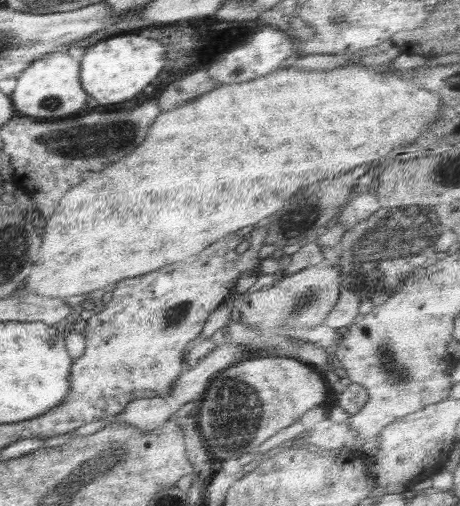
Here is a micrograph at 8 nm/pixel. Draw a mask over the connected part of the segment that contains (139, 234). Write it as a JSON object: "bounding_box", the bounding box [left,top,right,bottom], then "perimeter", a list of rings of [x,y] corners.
{"bounding_box":[18,65,442,303],"perimeter":[[[347,65],[341,66],[341,69],[333,69],[333,71],[297,71],[297,69],[282,66],[275,71],[269,72],[261,79],[253,79],[249,83],[235,83],[235,85],[223,85],[219,89],[211,93],[201,95],[197,101],[185,103],[181,107],[175,107],[171,111],[161,113],[155,123],[149,127],[149,133],[145,137],[145,141],[127,157],[119,159],[117,163],[107,165],[101,171],[93,171],[89,173],[85,179],[81,180],[79,185],[71,187],[67,190],[67,195],[59,201],[57,205],[57,213],[53,213],[51,219],[47,219],[45,223],[45,235],[41,239],[41,247],[35,255],[35,263],[33,263],[33,271],[29,273],[29,281],[27,285],[21,289],[24,300],[18,303],[25,303],[27,297],[41,297],[41,299],[56,299],[56,297],[69,297],[69,295],[83,295],[95,291],[95,289],[104,289],[109,283],[127,279],[127,277],[137,277],[137,275],[145,275],[151,271],[157,271],[163,265],[171,265],[177,261],[185,261],[187,255],[197,255],[201,253],[207,245],[215,243],[217,239],[223,239],[229,233],[235,233],[239,229],[243,229],[245,225],[255,225],[261,219],[270,217],[281,209],[281,203],[287,203],[287,199],[291,195],[295,195],[299,189],[327,179],[327,177],[337,177],[361,163],[374,163],[381,168],[388,162],[389,153],[393,148],[405,147],[411,145],[420,135],[425,134],[425,127],[437,121],[439,111],[442,105],[441,95],[423,89],[412,75],[404,71],[385,71],[385,75],[381,73],[373,73],[369,69],[363,69],[362,65]]]}

